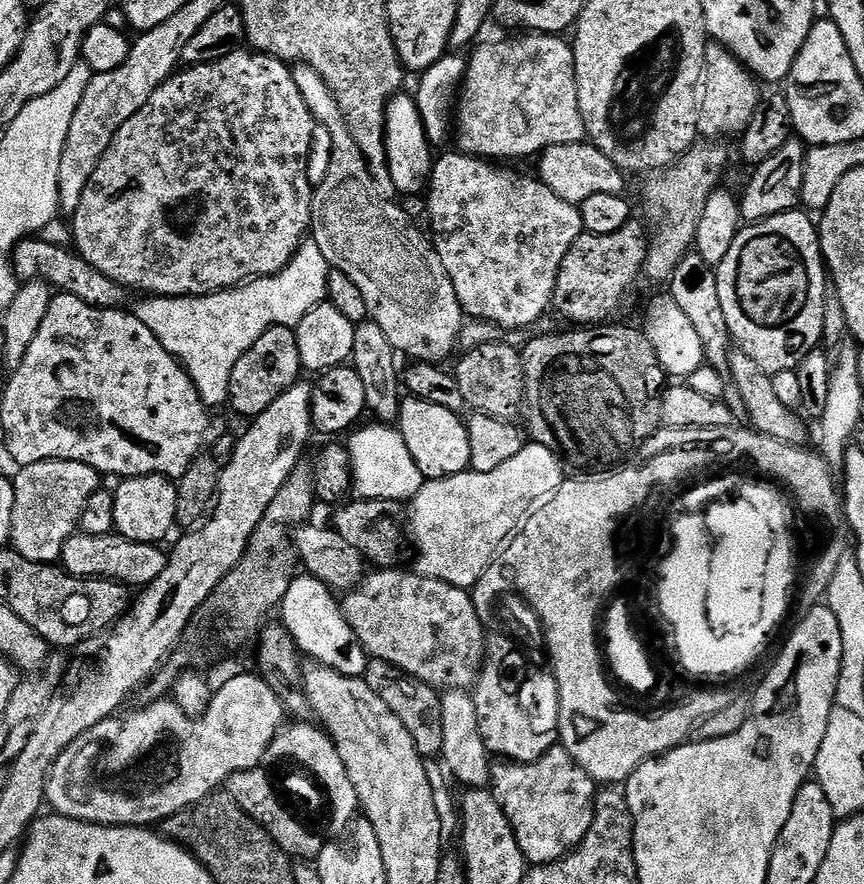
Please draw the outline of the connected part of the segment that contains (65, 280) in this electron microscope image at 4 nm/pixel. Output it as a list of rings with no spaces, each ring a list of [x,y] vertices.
[[[29,238],[19,240],[16,248],[12,251],[12,269],[16,271],[16,279],[21,282],[32,280],[43,280],[53,289],[64,294],[71,294],[74,298],[82,298],[95,308],[119,308],[123,309],[124,304],[130,297],[129,289],[123,288],[114,278],[106,278],[102,270],[94,270],[80,255],[71,247],[59,248],[44,238]]]

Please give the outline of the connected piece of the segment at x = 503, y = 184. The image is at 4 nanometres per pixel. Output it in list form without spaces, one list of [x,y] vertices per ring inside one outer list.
[[[459,150],[448,152],[444,157],[437,159],[432,165],[432,175],[426,185],[426,199],[428,201],[427,219],[432,220],[432,232],[430,239],[432,247],[436,249],[438,258],[442,258],[442,266],[446,266],[446,274],[450,274],[450,282],[454,282],[454,294],[458,294],[458,302],[462,306],[465,317],[474,320],[487,320],[489,324],[495,324],[497,329],[504,328],[528,328],[531,324],[536,324],[544,316],[547,308],[553,307],[552,295],[556,289],[556,279],[558,270],[562,266],[562,258],[574,246],[574,242],[584,232],[582,214],[577,205],[566,202],[566,198],[558,198],[550,186],[546,186],[539,180],[524,176],[521,180],[515,180],[510,173],[499,163],[488,158],[479,156],[469,156]]]

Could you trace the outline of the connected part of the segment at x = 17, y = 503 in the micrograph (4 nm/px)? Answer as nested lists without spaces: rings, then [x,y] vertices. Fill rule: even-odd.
[[[47,460],[23,465],[14,476],[14,502],[12,503],[12,539],[11,547],[22,558],[39,564],[56,564],[60,559],[62,546],[71,536],[77,535],[82,518],[82,510],[86,510],[86,502],[90,502],[90,494],[101,491],[101,473],[95,472],[82,462],[69,460]]]

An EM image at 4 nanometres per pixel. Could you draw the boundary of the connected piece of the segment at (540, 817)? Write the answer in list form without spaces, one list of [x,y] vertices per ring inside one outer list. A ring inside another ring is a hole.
[[[562,746],[551,748],[546,755],[533,764],[493,763],[490,791],[498,806],[502,806],[510,822],[525,861],[532,866],[553,864],[556,860],[567,856],[580,845],[582,838],[586,838],[594,822],[598,785],[590,778],[590,774],[586,774],[586,770],[582,770],[582,766],[572,761],[570,754]]]

